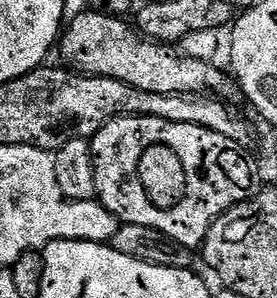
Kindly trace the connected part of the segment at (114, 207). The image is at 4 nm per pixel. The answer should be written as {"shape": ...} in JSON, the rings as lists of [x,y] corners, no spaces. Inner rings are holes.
{"shape":[[[114,117],[113,120],[109,121],[108,124],[102,126],[100,130],[96,133],[94,137],[90,140],[92,145],[92,161],[94,162],[94,182],[96,183],[96,199],[100,201],[100,204],[110,210],[110,214],[114,214],[116,219],[120,221],[121,224],[133,224],[134,226],[146,226],[150,230],[158,230],[161,234],[166,237],[166,239],[171,240],[173,244],[179,244],[180,247],[189,250],[200,250],[203,249],[204,239],[206,234],[210,230],[210,226],[214,221],[216,221],[219,216],[226,214],[230,209],[236,204],[241,204],[243,200],[252,199],[254,193],[257,191],[258,183],[256,184],[256,176],[252,173],[252,164],[247,160],[245,149],[241,148],[230,138],[224,137],[222,134],[215,133],[214,130],[203,128],[196,124],[183,124],[182,122],[172,122],[168,120],[163,120],[162,118],[156,117]],[[154,142],[170,142],[172,146],[186,146],[186,168],[188,168],[188,176],[182,178],[182,192],[178,192],[178,206],[176,210],[172,212],[172,206],[162,206],[160,208],[154,208],[154,184],[146,184],[146,178],[148,180],[154,180],[154,172],[152,176],[144,176],[144,146],[152,146]]]}

